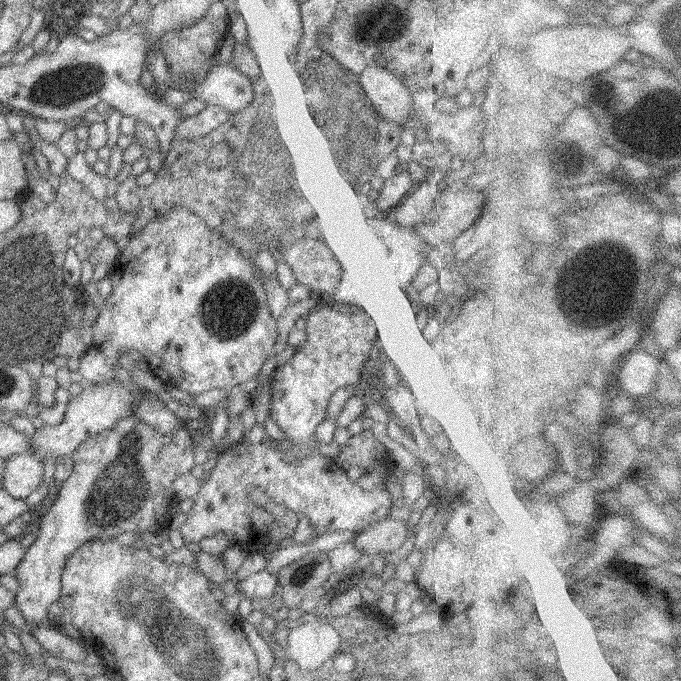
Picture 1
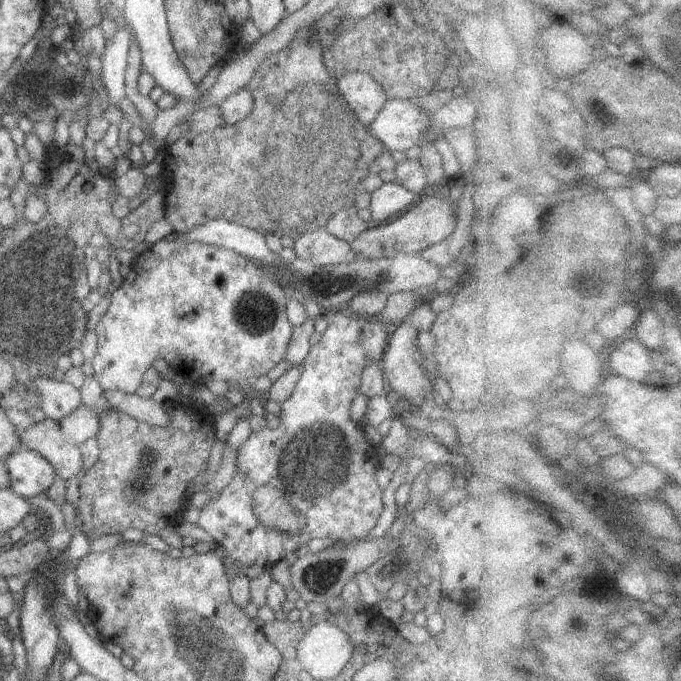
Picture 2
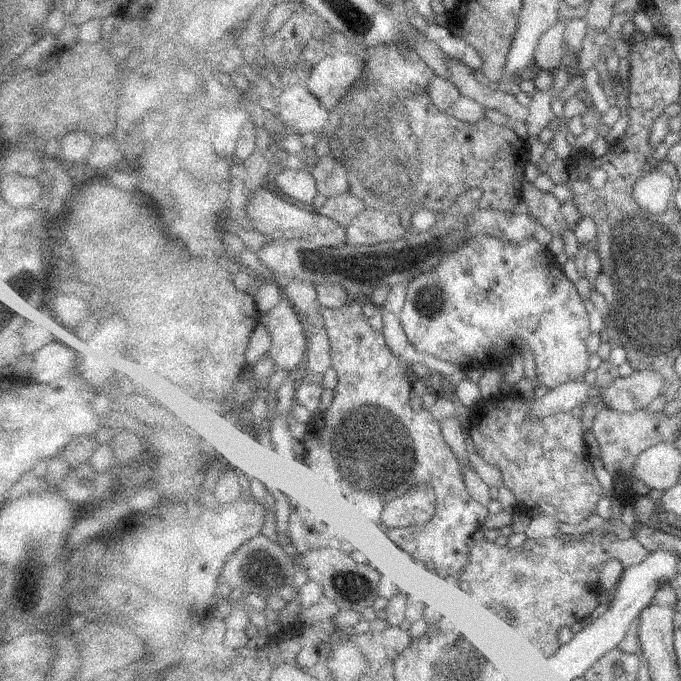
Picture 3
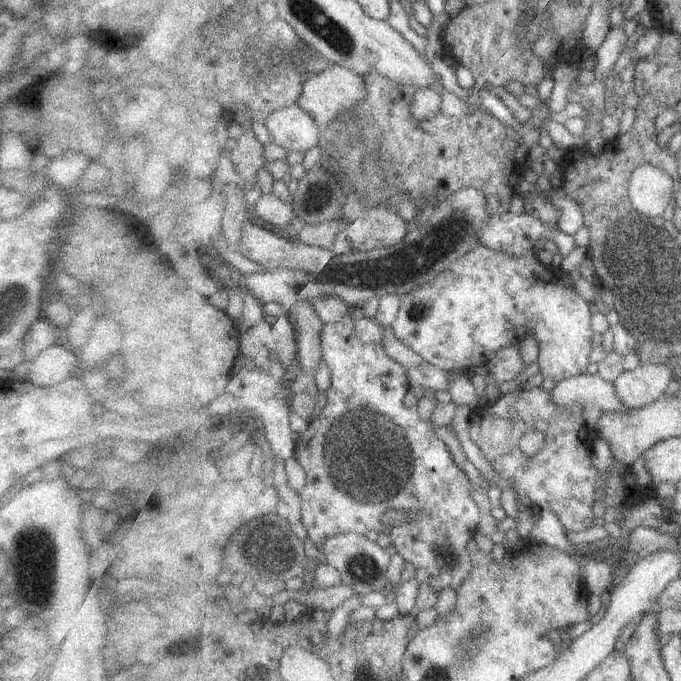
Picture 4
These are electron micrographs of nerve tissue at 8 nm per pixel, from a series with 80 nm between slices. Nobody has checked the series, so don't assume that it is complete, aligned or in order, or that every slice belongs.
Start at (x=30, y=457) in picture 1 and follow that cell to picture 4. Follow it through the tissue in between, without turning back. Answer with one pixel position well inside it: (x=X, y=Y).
(x=671, y=460)

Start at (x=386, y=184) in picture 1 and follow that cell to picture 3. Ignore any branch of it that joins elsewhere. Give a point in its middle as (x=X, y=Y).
(x=302, y=186)

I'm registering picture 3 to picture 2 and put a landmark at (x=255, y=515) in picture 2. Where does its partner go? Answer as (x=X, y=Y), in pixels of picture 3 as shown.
(x=433, y=504)

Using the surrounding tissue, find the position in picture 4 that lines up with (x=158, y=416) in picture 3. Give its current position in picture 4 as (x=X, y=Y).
(x=156, y=418)

